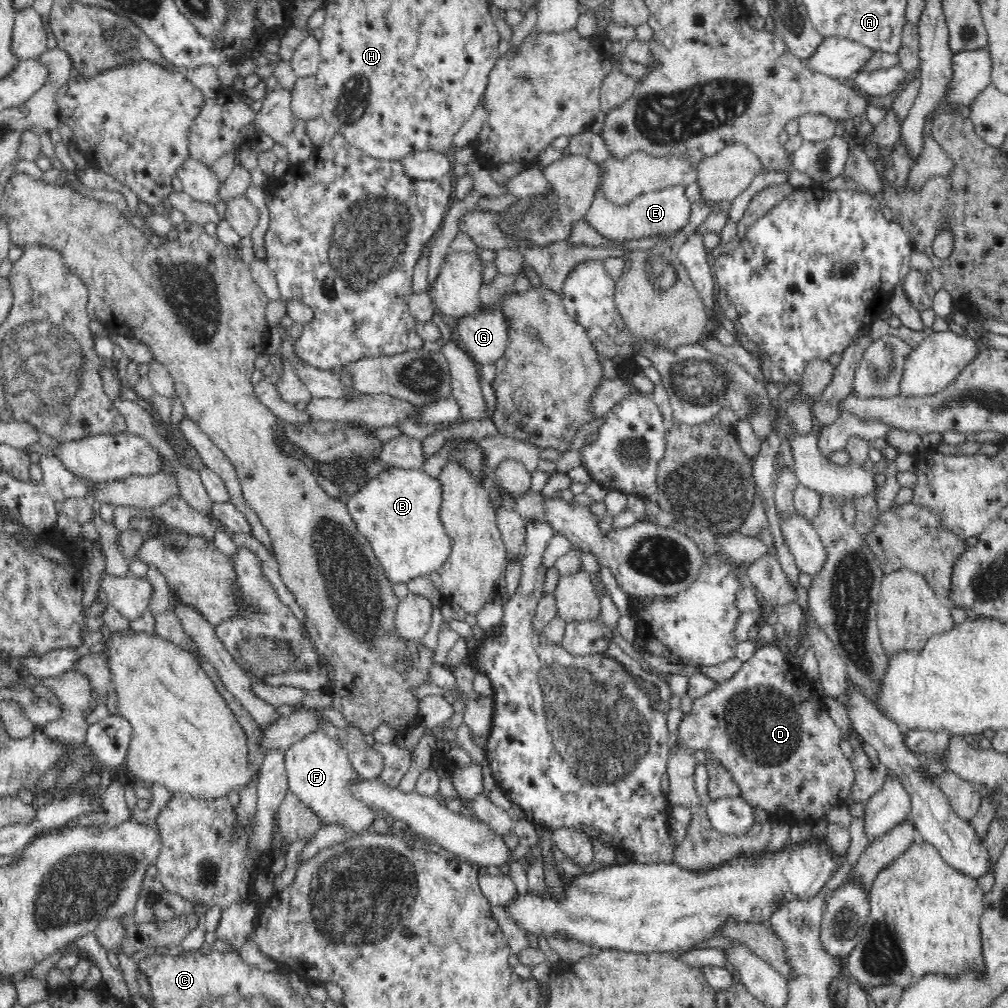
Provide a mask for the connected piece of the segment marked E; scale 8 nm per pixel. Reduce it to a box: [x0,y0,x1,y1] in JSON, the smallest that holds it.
[584,184,691,242]

